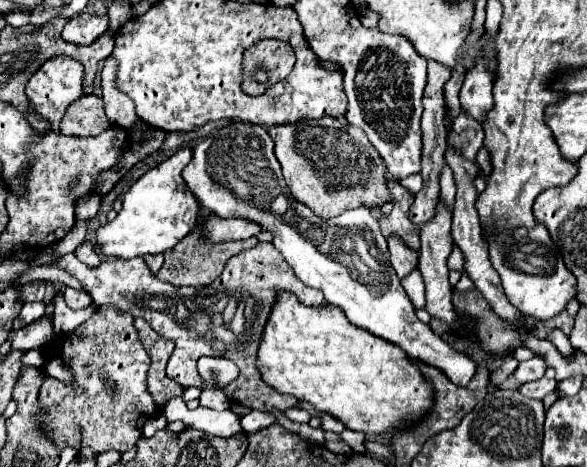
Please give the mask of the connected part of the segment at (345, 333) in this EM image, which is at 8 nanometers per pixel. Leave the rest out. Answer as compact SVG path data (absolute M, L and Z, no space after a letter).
M279 293L277 307L273 309L263 333L257 363L263 381L275 391L293 395L299 401L307 401L319 413L329 413L347 429L361 431L365 435L385 435L407 429L419 423L427 411L431 411L435 401L431 383L423 377L419 367L407 357L403 349L351 325L343 311L337 311L337 307L305 307L291 293Z

